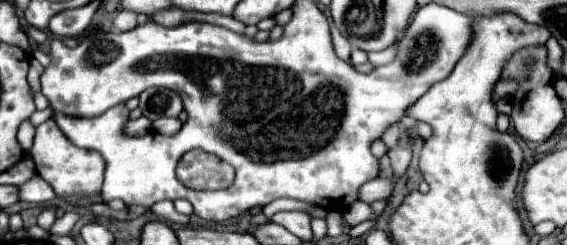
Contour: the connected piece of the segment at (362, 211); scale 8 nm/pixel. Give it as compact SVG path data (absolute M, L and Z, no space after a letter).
M354 201L346 211L344 211L344 221L350 225L350 227L356 227L358 223L366 221L366 219L378 219L378 215L374 213L374 209L364 203L364 201Z

